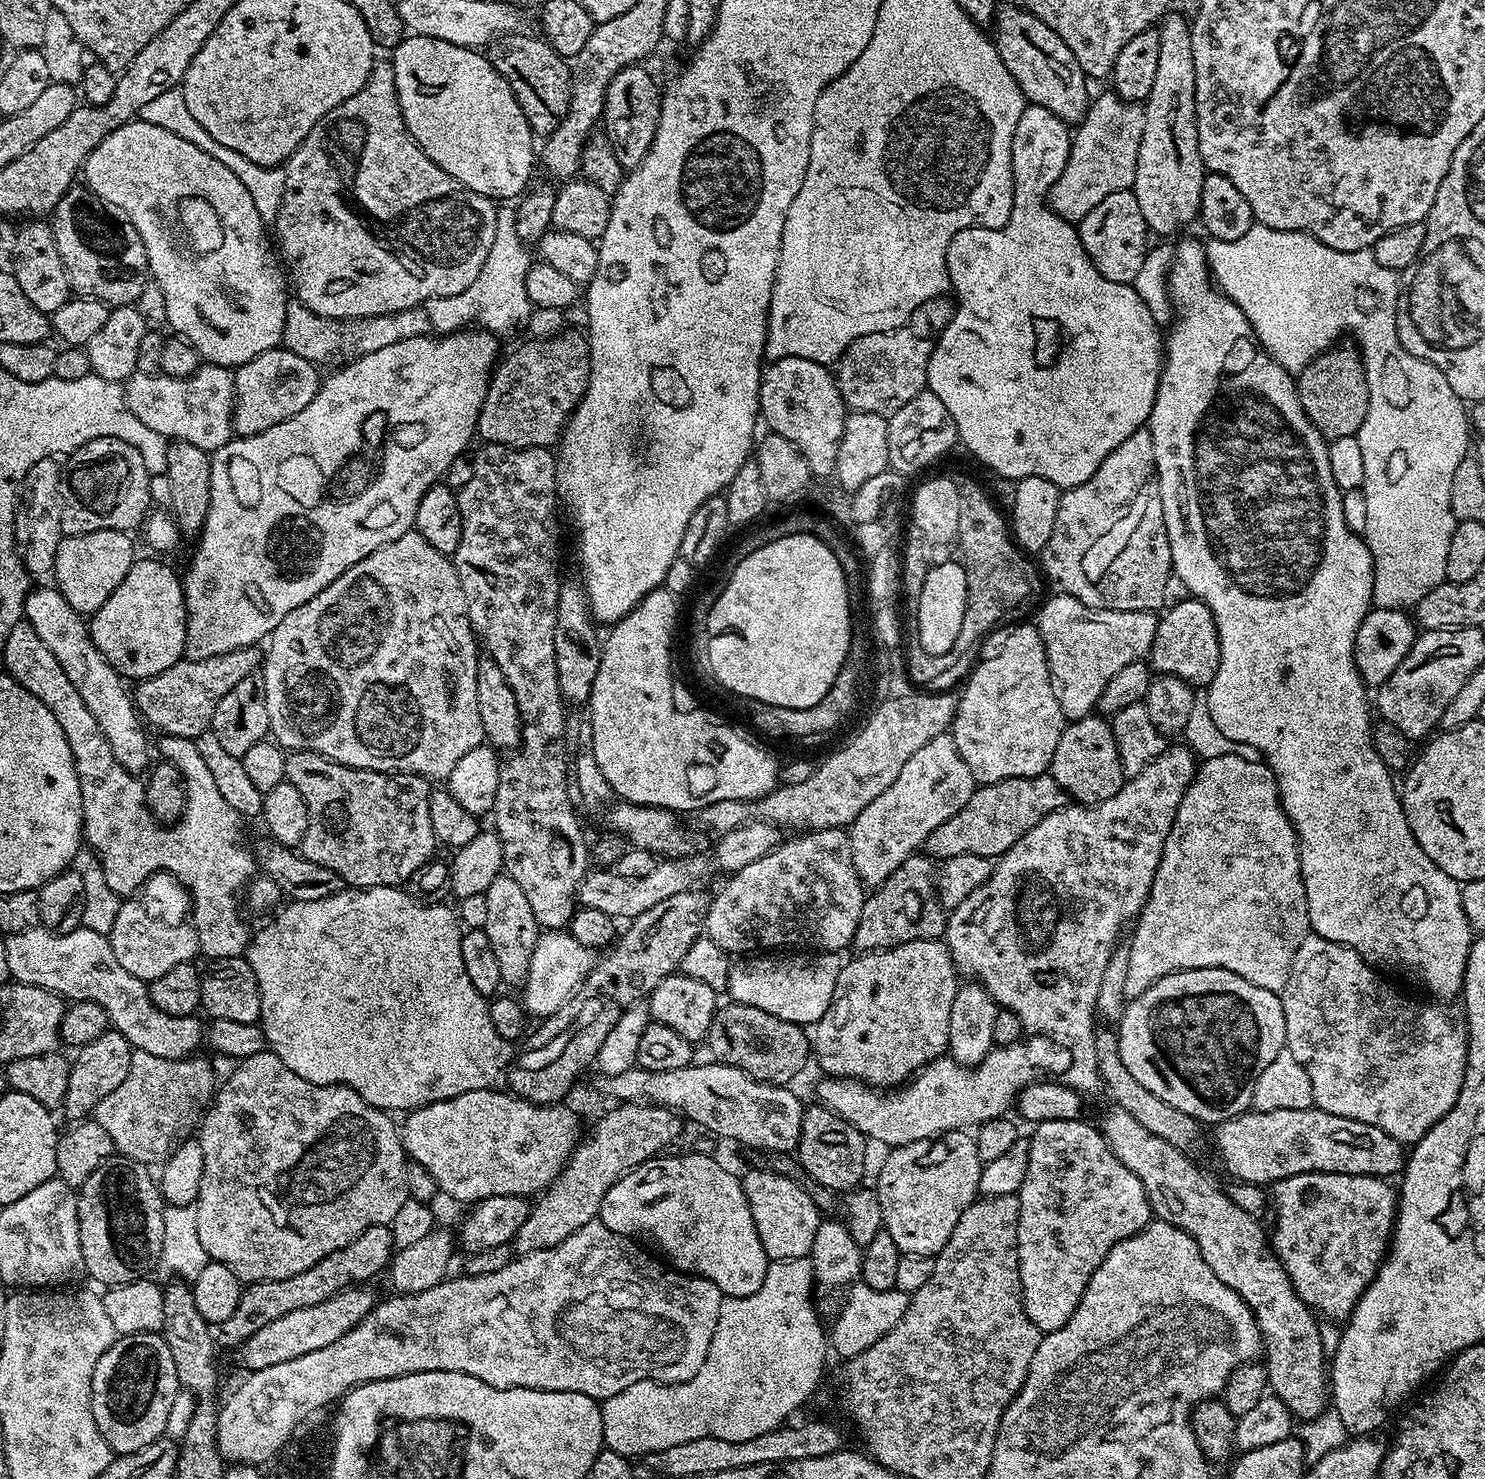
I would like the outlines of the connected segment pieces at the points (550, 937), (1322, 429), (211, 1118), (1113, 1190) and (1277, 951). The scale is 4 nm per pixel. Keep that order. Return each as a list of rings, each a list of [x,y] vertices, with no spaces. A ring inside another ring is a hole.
[[[541,931],[534,946],[534,954],[530,958],[530,970],[522,985],[524,1011],[536,1018],[553,1016],[579,988],[580,982],[592,973],[594,967],[592,956],[593,949],[582,946],[582,942],[572,937],[571,931]]]
[[[1352,343],[1333,346],[1304,365],[1297,377],[1297,388],[1303,408],[1312,424],[1328,441],[1356,436],[1369,410],[1369,383],[1363,356]]]
[[[270,1050],[248,1056],[235,1067],[229,1074],[228,1081],[219,1085],[198,1128],[198,1139],[202,1146],[202,1186],[198,1190],[194,1207],[198,1238],[202,1241],[202,1250],[206,1250],[209,1261],[226,1266],[242,1282],[281,1280],[294,1274],[302,1274],[302,1270],[310,1270],[310,1266],[322,1262],[326,1254],[342,1250],[342,1246],[354,1242],[354,1238],[358,1238],[358,1234],[362,1234],[370,1226],[391,1225],[402,1202],[410,1198],[406,1190],[406,1153],[397,1121],[395,1124],[391,1120],[393,1117],[385,1109],[375,1108],[354,1090],[343,1086],[327,1088],[306,1082],[306,1078],[298,1078],[298,1074],[294,1074],[294,1070],[287,1068]]]
[[[1085,1120],[1042,1121],[1031,1129],[1032,1136],[1028,1140],[1026,1178],[1018,1193],[1020,1213],[1016,1249],[1024,1309],[1041,1333],[1053,1332],[1070,1322],[1094,1270],[1102,1266],[1106,1254],[1127,1236],[1141,1232],[1154,1216],[1142,1182],[1114,1158],[1099,1127],[1095,1123],[1087,1124]]]
[[[1223,756],[1210,758],[1199,765],[1196,777],[1192,779],[1192,784],[1184,792],[1182,802],[1178,806],[1178,814],[1174,814],[1174,826],[1170,826],[1170,834],[1166,838],[1166,846],[1162,850],[1162,858],[1154,874],[1154,886],[1150,890],[1146,906],[1140,911],[1135,921],[1135,928],[1136,933],[1132,936],[1132,944],[1127,945],[1130,954],[1130,970],[1126,970],[1126,994],[1130,998],[1142,994],[1167,972],[1181,972],[1184,968],[1230,970],[1238,974],[1238,978],[1246,978],[1246,982],[1254,982],[1254,986],[1262,986],[1262,990],[1270,990],[1277,994],[1283,993],[1286,978],[1290,978],[1290,966],[1294,962],[1294,954],[1301,942],[1310,935],[1310,925],[1306,886],[1302,882],[1300,869],[1300,845],[1296,832],[1284,813],[1283,806],[1280,805],[1280,791],[1276,788],[1276,776],[1268,769],[1267,763],[1237,756]]]

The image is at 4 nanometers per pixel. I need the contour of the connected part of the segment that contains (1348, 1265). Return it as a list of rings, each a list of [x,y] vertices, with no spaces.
[[[1329,1172],[1300,1173],[1297,1176],[1287,1177],[1285,1180],[1279,1180],[1273,1183],[1270,1188],[1271,1203],[1276,1203],[1276,1225],[1270,1228],[1270,1248],[1274,1253],[1280,1265],[1286,1270],[1298,1298],[1308,1305],[1313,1312],[1319,1314],[1328,1322],[1344,1322],[1351,1316],[1356,1309],[1356,1302],[1362,1293],[1368,1288],[1368,1283],[1376,1277],[1376,1271],[1379,1270],[1381,1262],[1390,1247],[1392,1239],[1392,1229],[1396,1223],[1396,1206],[1398,1203],[1398,1192],[1395,1187],[1392,1188],[1387,1179],[1378,1176],[1351,1176],[1350,1174],[1330,1174]]]

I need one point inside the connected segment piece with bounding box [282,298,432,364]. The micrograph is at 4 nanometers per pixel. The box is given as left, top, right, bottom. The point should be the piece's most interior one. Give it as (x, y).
(311, 336)

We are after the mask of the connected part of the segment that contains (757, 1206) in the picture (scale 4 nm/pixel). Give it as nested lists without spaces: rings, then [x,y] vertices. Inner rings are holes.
[[[760,1168],[742,1176],[742,1183],[758,1238],[769,1261],[808,1256],[814,1246],[814,1234],[818,1234],[818,1226],[822,1222],[822,1212],[812,1201],[809,1189],[795,1184],[788,1176],[763,1172]]]

